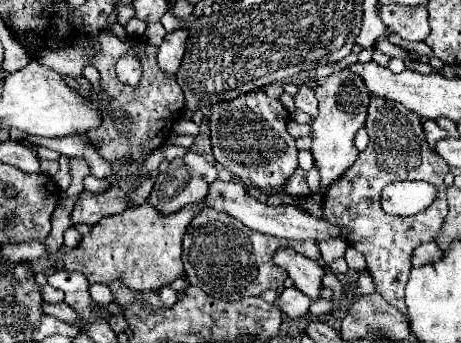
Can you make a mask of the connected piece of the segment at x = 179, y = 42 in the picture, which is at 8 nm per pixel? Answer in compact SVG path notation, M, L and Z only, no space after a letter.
M180 28L174 32L168 32L160 50L158 50L158 64L164 72L168 74L176 74L182 56L184 56L184 48L186 48L186 38L188 38L188 30Z

